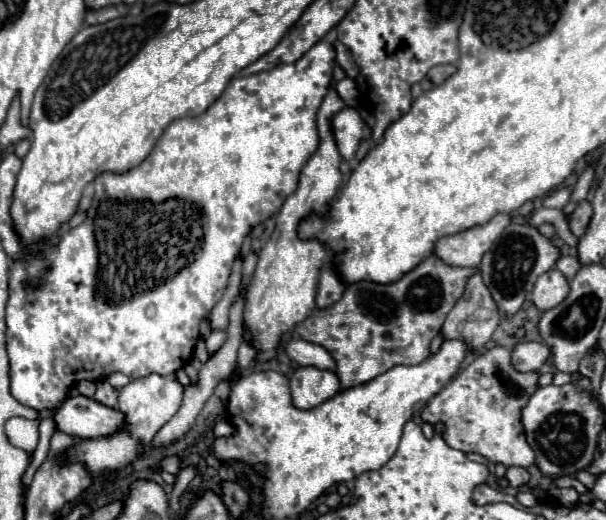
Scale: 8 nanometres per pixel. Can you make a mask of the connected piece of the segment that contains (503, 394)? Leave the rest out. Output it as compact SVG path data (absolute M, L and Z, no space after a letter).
M495 346L479 354L453 382L435 394L421 412L421 420L431 426L443 424L441 438L455 450L475 452L493 464L529 468L535 462L533 448L525 440L521 408L539 388L539 372L517 372L511 364L511 350Z

